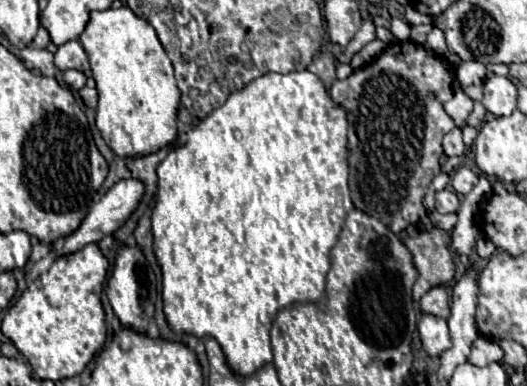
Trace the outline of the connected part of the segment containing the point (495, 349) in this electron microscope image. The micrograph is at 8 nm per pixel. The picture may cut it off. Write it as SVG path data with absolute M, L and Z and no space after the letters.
M477 338L471 346L469 362L475 366L487 366L489 362L503 362L503 350L499 348L499 344L487 338Z

